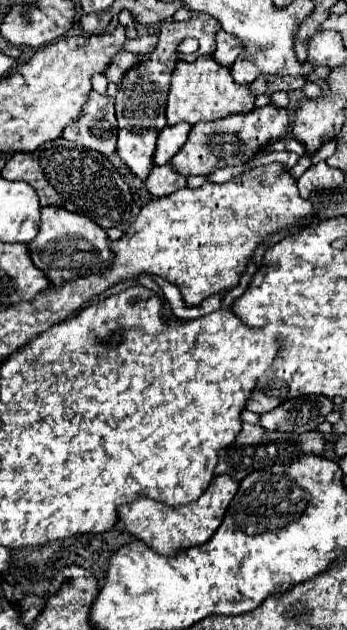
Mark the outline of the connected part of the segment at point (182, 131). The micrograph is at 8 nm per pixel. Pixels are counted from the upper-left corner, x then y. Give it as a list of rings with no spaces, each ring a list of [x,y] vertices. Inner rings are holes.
[[[176,123],[164,127],[156,143],[156,165],[168,163],[182,149],[182,145],[188,139],[188,133],[190,133],[188,123]]]

